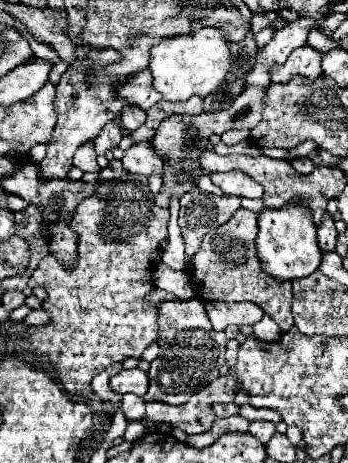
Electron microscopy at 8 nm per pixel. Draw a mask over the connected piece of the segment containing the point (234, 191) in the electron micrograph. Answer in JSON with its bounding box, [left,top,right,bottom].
[211,171,263,199]

